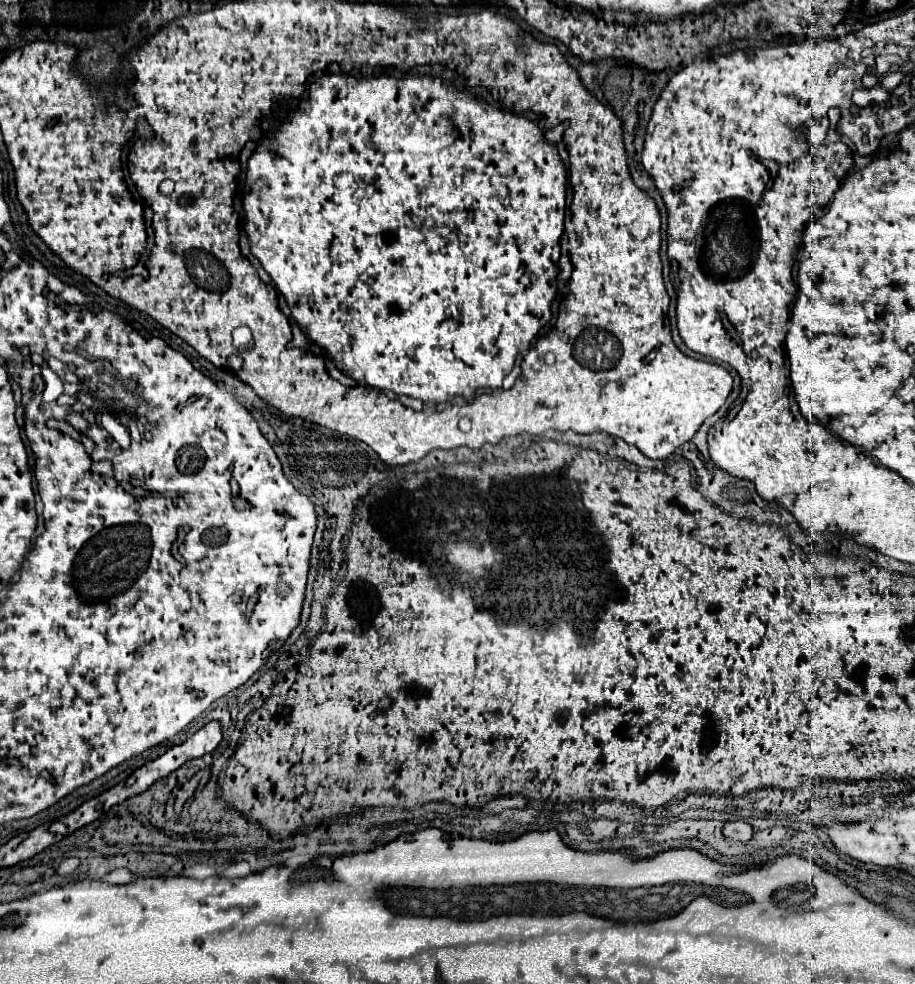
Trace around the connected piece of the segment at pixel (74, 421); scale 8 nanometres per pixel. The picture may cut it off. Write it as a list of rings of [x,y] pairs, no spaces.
[[[76,402],[70,409],[70,414],[68,414],[67,419],[68,422],[79,432],[84,433],[88,436],[87,433],[87,421],[86,419],[79,414],[82,411],[82,403]]]

